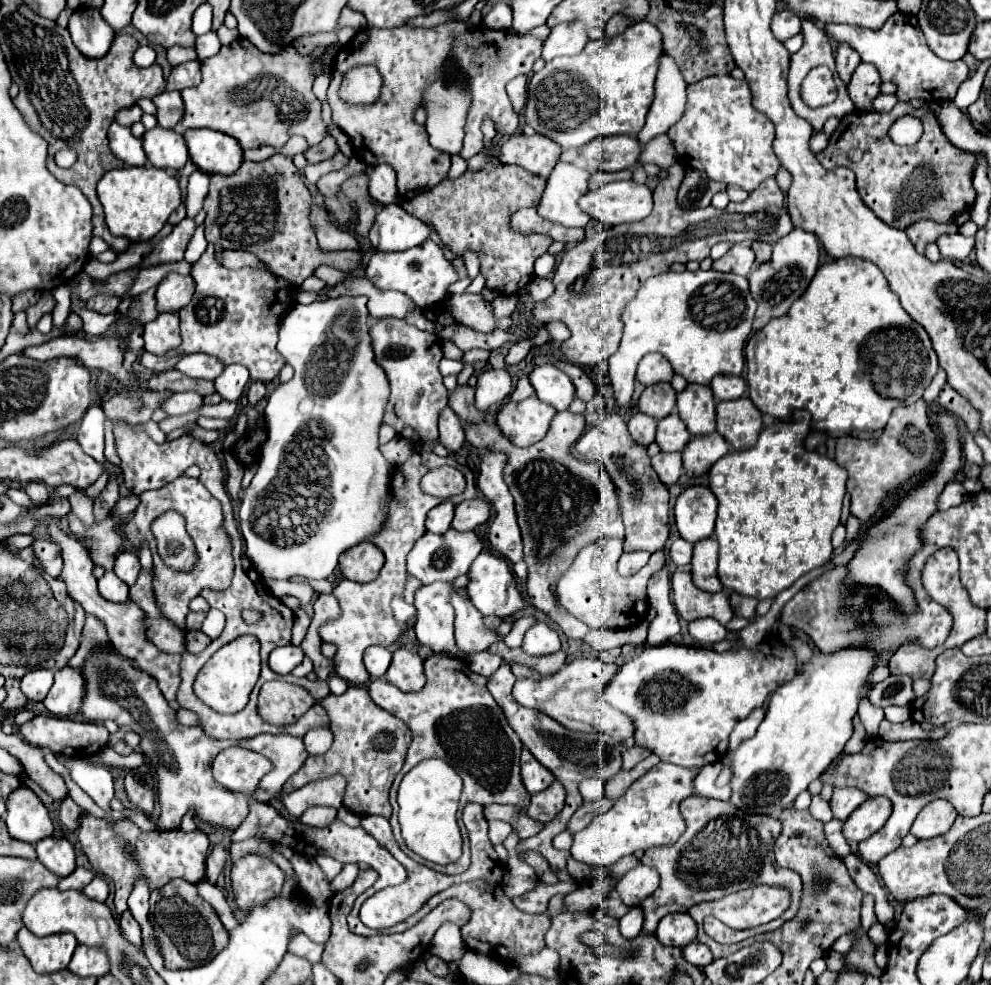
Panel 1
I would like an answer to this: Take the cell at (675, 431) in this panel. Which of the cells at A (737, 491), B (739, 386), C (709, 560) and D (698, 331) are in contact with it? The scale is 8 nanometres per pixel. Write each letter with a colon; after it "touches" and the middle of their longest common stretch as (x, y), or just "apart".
A: apart
B: apart
C: apart
D: apart

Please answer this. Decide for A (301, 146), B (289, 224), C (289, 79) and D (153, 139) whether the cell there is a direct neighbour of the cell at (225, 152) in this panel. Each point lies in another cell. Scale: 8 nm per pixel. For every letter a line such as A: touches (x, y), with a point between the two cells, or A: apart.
A: apart
B: touches (228, 174)
C: touches (218, 131)
D: touches (186, 144)

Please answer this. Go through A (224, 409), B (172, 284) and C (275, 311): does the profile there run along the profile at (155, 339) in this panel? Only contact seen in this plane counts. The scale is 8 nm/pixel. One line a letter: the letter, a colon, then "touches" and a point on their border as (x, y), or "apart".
A: apart
B: touches (168, 311)
C: touches (172, 348)

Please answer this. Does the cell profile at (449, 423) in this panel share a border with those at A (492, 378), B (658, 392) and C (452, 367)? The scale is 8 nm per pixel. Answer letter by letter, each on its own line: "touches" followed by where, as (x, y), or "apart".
A: apart
B: apart
C: apart

